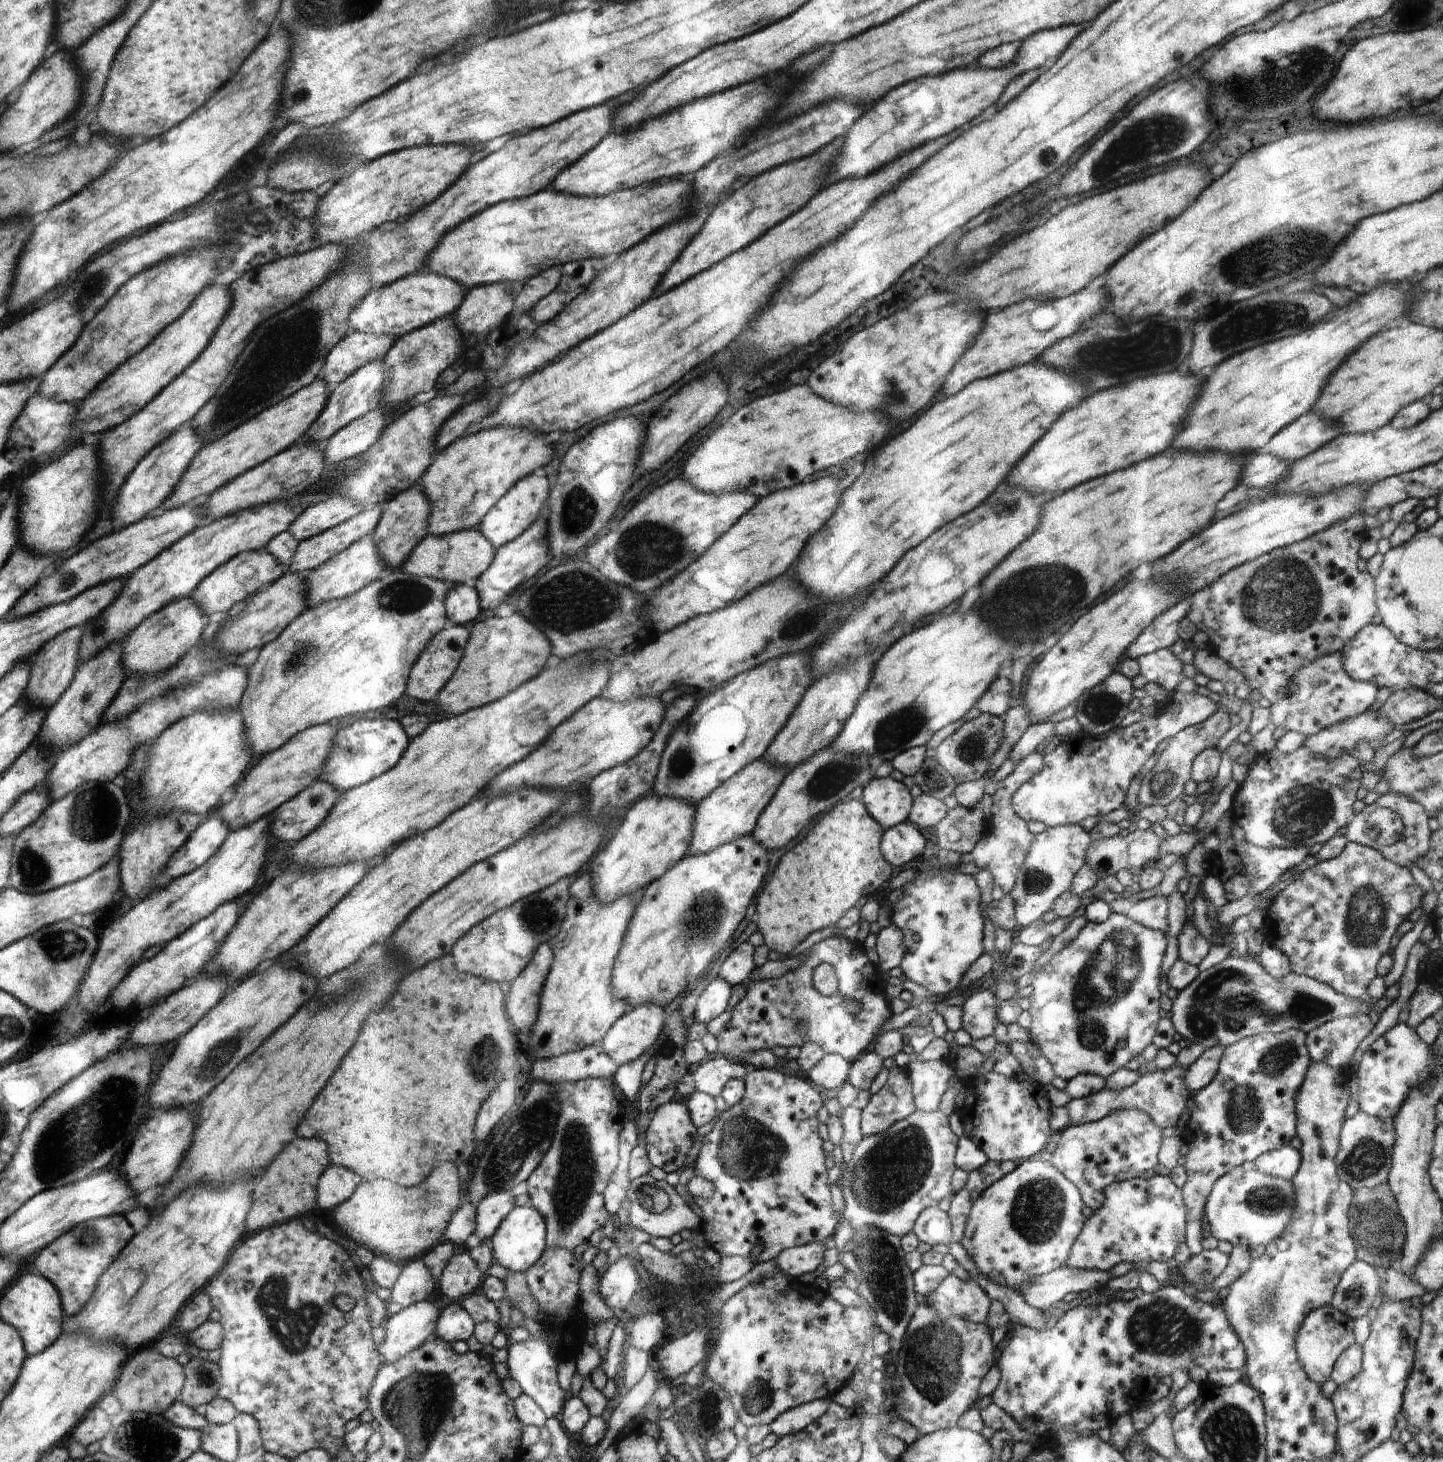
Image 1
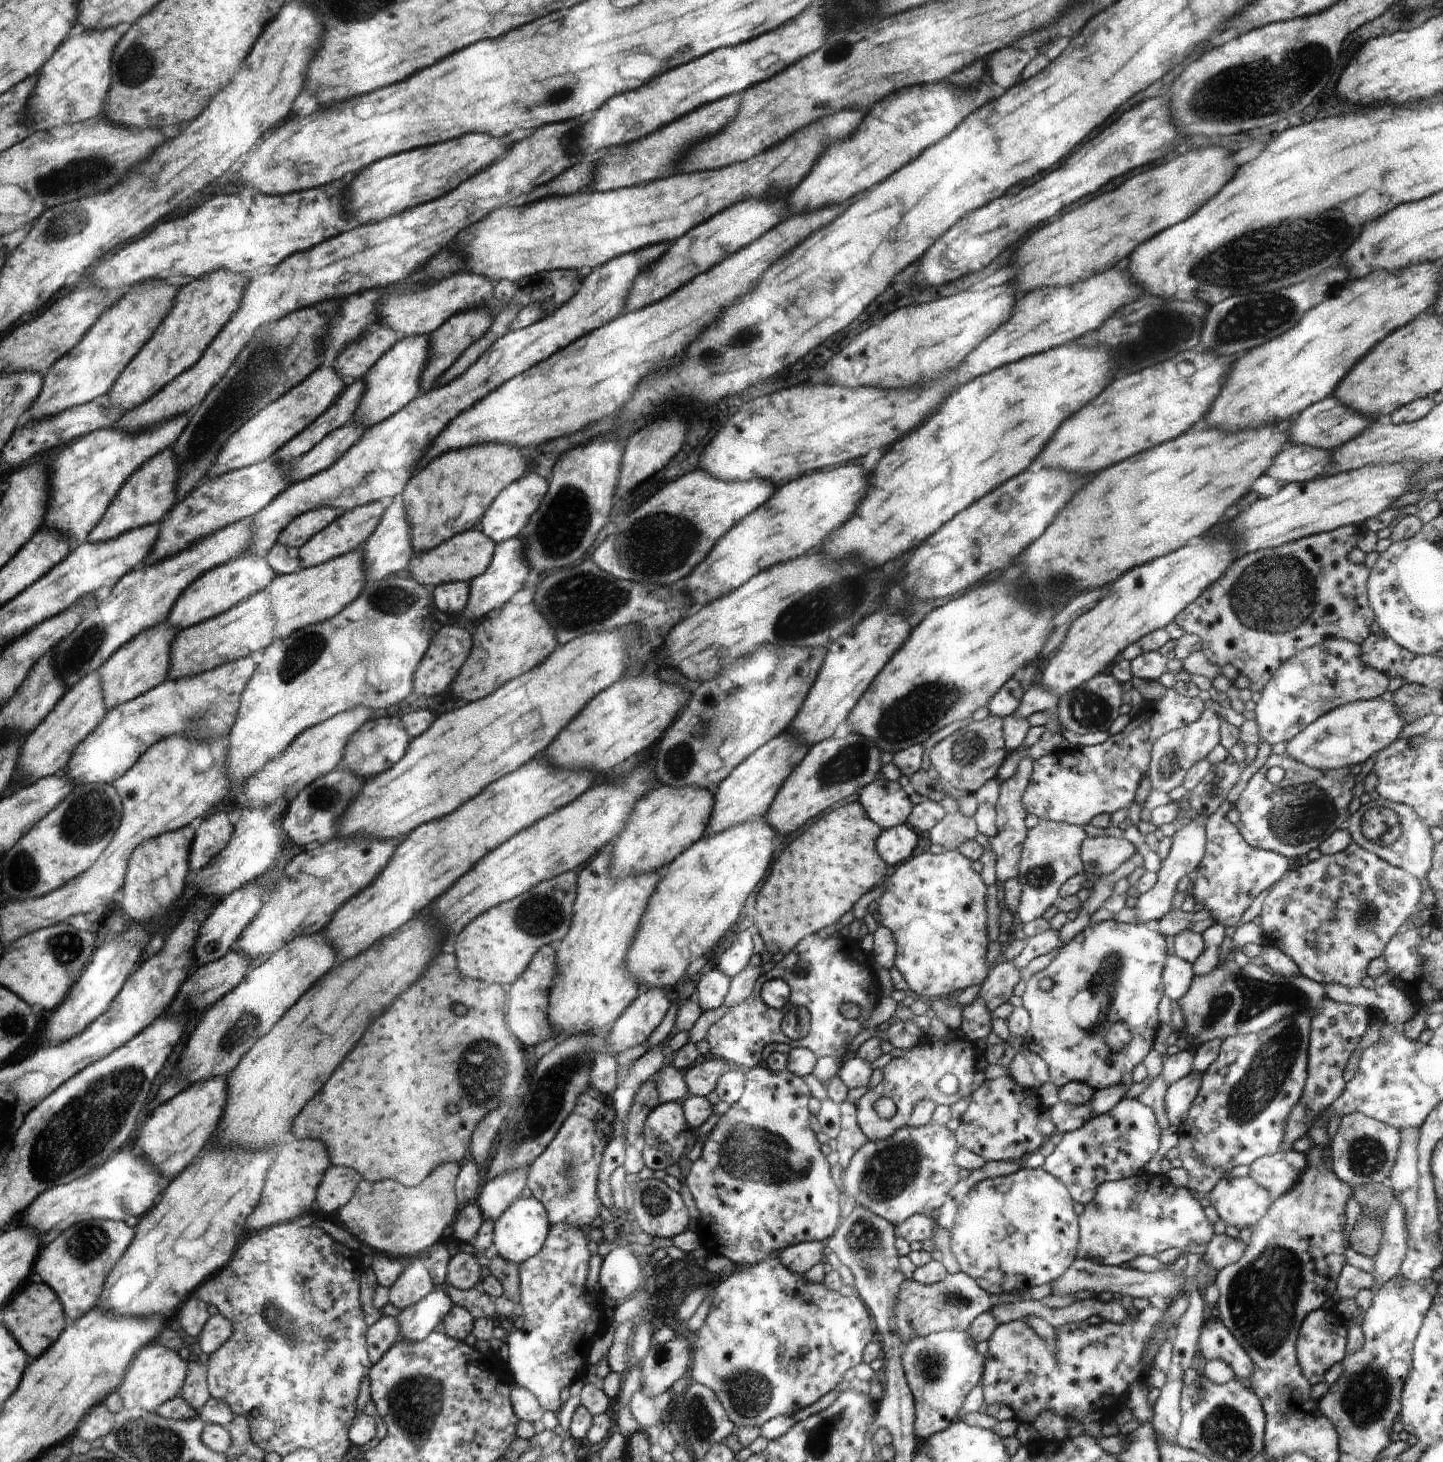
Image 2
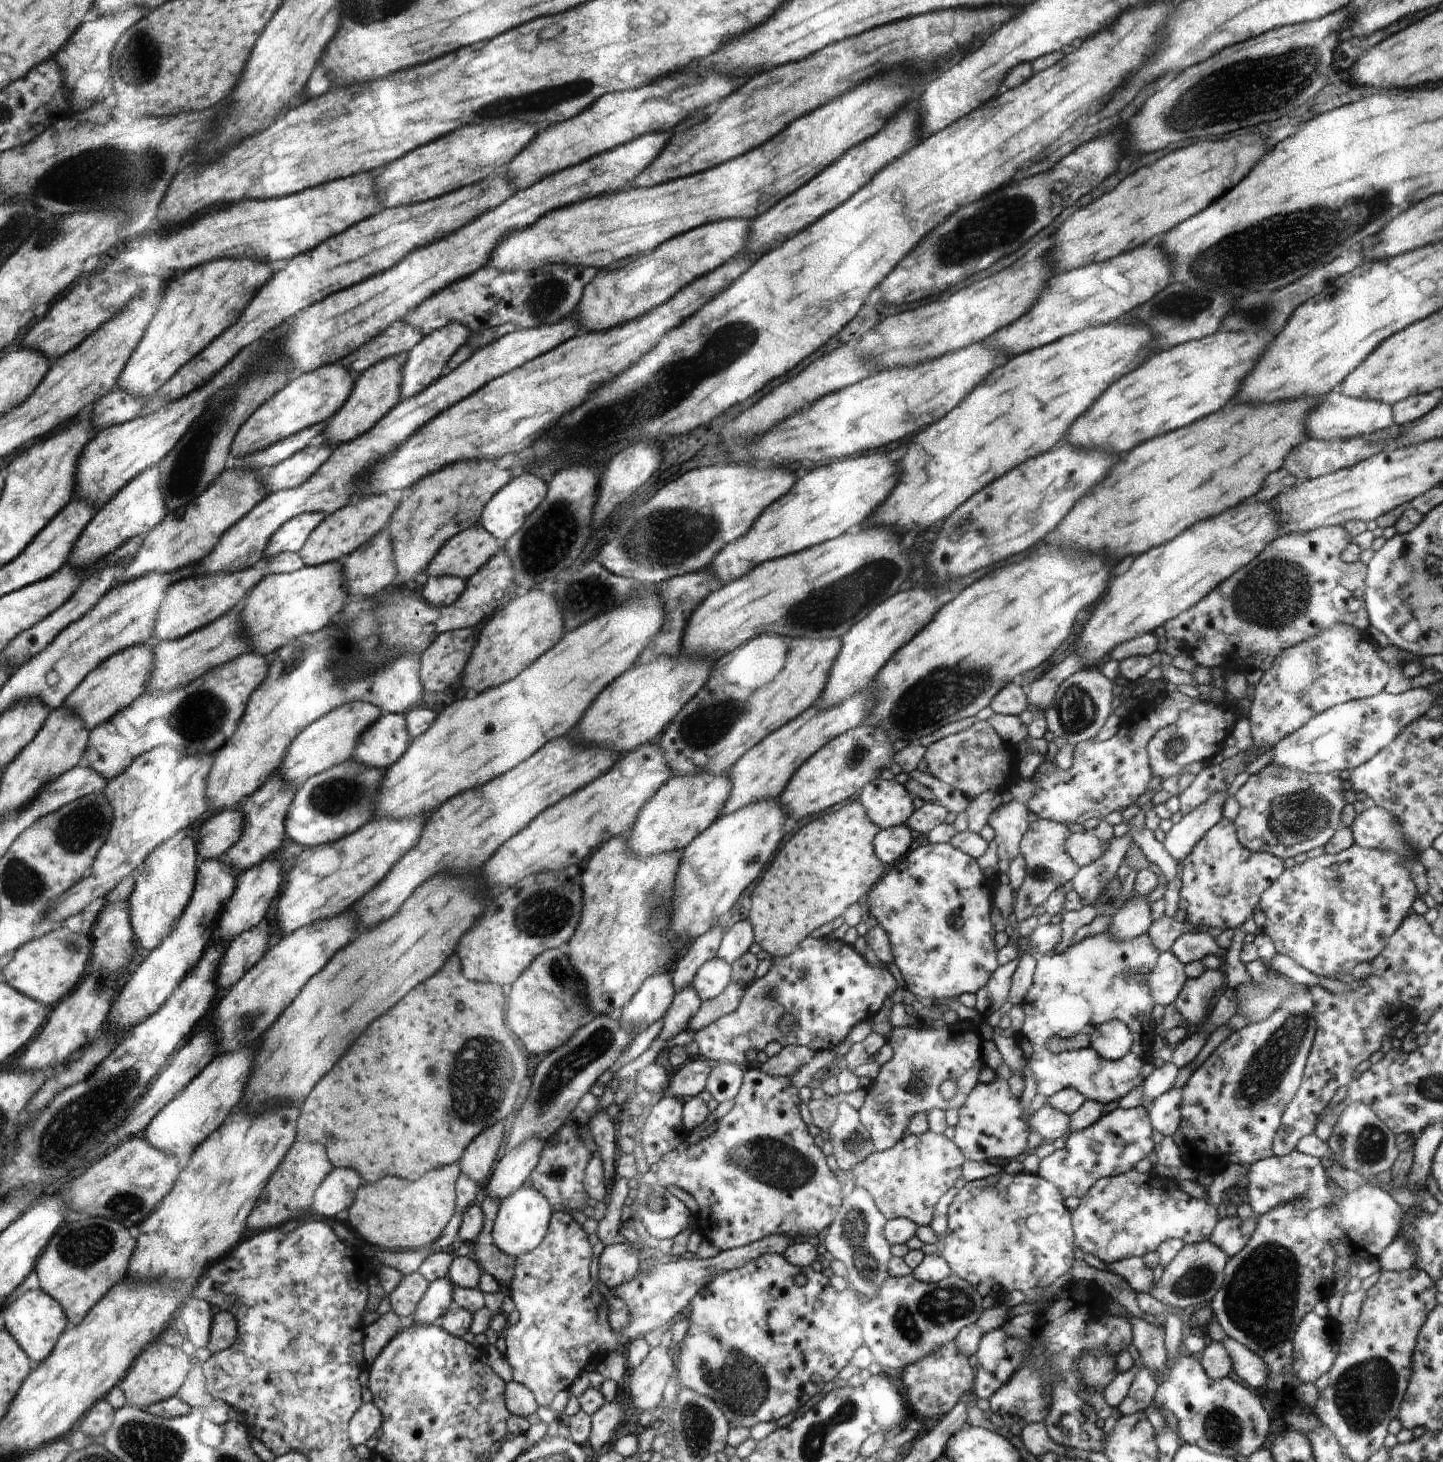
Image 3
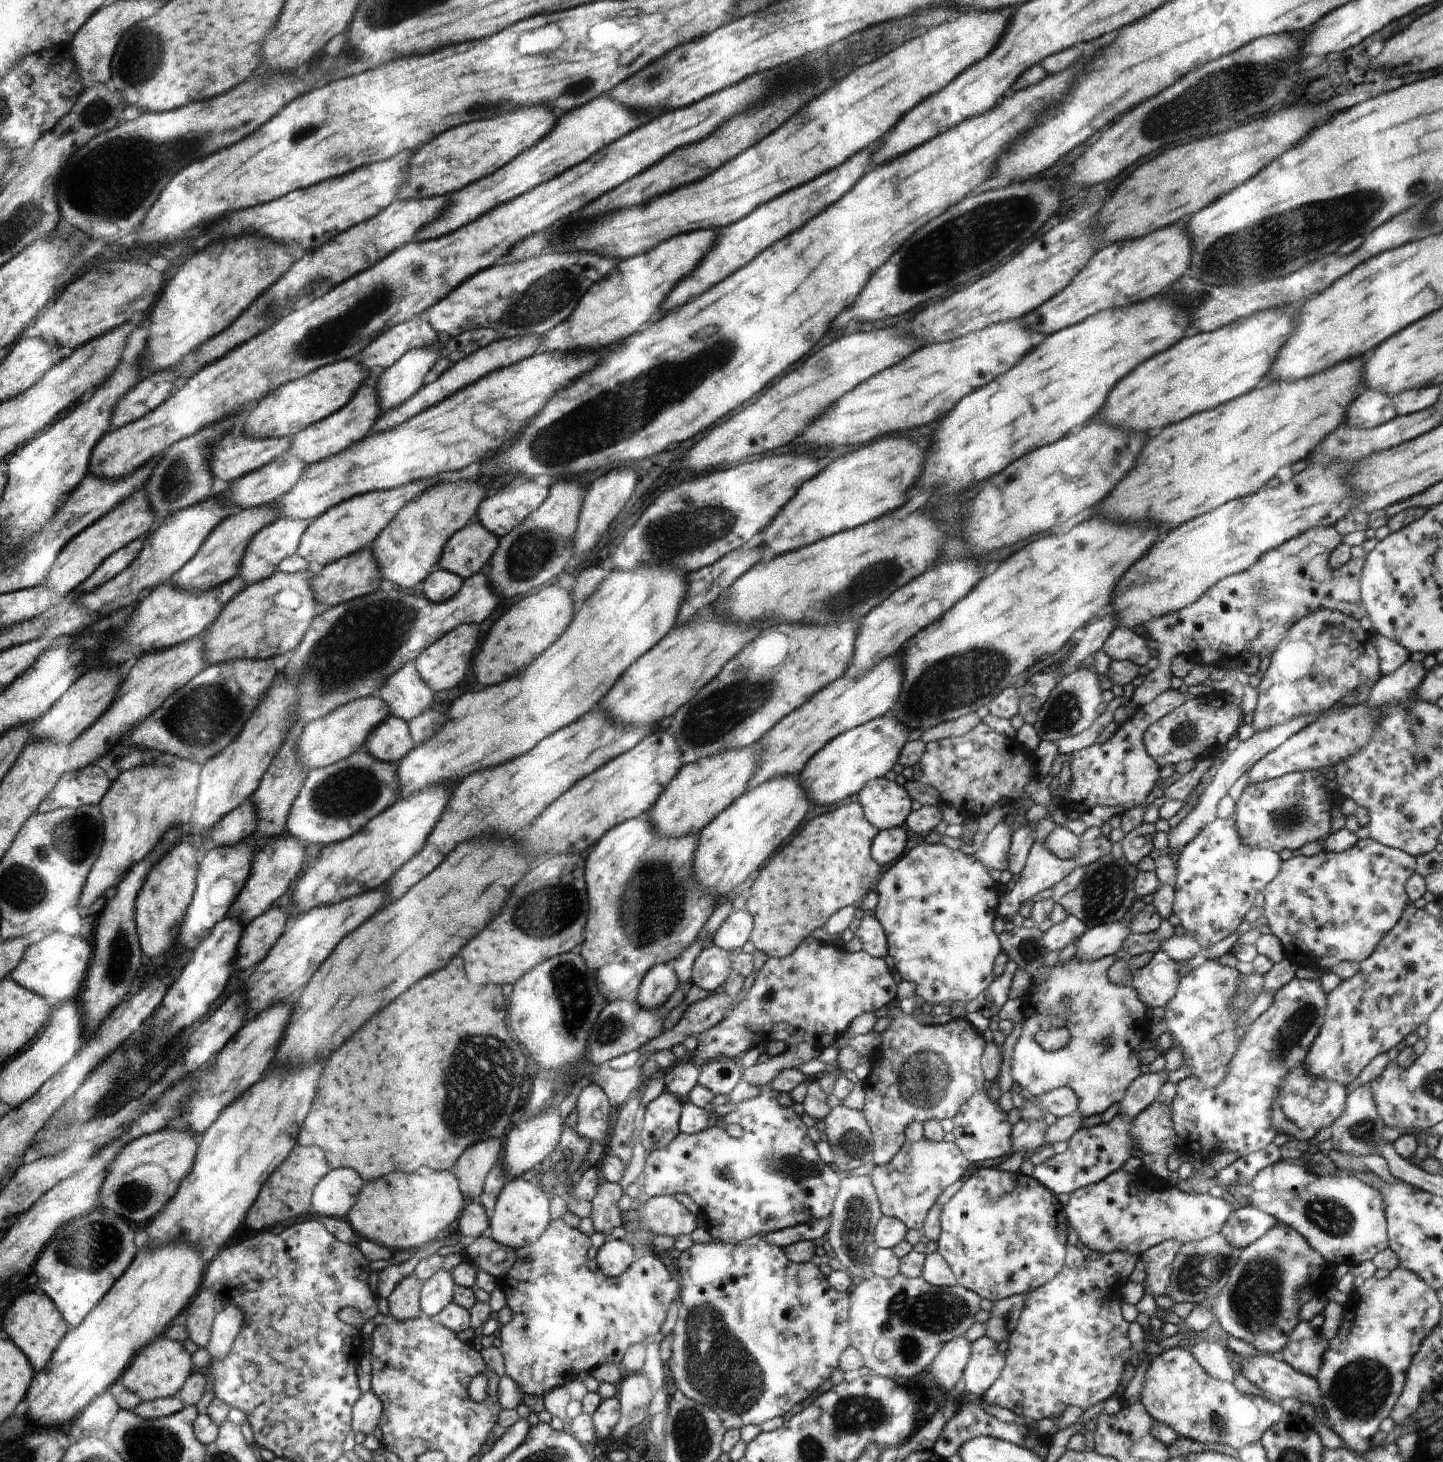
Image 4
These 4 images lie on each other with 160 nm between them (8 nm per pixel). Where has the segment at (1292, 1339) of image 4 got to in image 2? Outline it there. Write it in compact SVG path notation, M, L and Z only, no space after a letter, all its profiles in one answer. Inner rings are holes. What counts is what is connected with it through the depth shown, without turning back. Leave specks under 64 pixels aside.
M1325 1308L1310 1312L1310 1315L1306 1316L1302 1322L1296 1342L1297 1362L1302 1375L1310 1382L1310 1385L1323 1382L1325 1373L1334 1367L1334 1364L1342 1362L1348 1354L1347 1324L1348 1321L1338 1315L1334 1309L1326 1310Z

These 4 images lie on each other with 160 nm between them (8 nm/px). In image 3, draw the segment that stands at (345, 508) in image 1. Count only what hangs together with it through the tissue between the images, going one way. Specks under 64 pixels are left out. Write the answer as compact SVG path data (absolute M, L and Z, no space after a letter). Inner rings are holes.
M312 512L290 519L279 531L274 532L261 564L276 559L284 552L298 553L308 542L309 536L325 521L324 512Z

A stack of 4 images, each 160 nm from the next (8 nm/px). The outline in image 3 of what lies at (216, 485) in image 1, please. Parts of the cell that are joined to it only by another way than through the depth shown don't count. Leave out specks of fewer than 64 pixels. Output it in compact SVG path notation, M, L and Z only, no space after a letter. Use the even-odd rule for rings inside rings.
M345 362L333 363L320 367L316 371L304 372L300 376L296 376L294 380L285 385L277 395L273 396L267 403L254 412L252 418L241 428L237 433L232 447L232 454L236 458L244 458L248 454L262 451L262 448L267 448L278 443L280 440L289 439L290 436L297 435L298 432L305 431L306 428L313 427L316 424L326 423L338 411L341 411L348 402L349 397L353 393L353 388L356 386L357 379L353 373L345 366Z

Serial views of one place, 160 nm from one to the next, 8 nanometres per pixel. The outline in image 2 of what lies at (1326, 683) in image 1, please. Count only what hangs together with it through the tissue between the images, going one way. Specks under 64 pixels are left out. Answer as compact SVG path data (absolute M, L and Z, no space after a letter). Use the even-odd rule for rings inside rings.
M1332 637L1298 656L1286 660L1266 682L1260 700L1252 705L1260 742L1274 746L1288 742L1338 706L1382 697L1389 686L1386 674L1364 664L1360 645Z

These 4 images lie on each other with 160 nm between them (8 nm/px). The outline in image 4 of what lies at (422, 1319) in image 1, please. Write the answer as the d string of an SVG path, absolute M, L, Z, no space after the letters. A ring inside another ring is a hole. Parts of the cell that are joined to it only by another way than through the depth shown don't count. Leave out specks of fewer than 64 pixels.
M438 1272L426 1281L422 1288L421 1304L424 1315L435 1318L449 1303L453 1302L454 1282L448 1272Z

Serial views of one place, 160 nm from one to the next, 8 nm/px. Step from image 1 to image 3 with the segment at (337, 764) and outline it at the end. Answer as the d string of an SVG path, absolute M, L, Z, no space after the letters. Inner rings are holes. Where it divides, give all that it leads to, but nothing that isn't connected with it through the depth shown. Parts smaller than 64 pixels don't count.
M383 714L362 736L354 758L370 768L388 770L404 758L411 746L408 718L402 714Z

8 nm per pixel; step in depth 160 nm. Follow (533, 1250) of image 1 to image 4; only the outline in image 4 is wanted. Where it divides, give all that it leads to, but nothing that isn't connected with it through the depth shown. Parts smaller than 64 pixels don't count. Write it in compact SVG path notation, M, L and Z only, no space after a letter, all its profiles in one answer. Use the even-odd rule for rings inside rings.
M508 1178L508 1184L504 1186L502 1193L498 1196L494 1214L492 1214L492 1236L493 1240L514 1249L533 1244L544 1235L550 1222L550 1204L548 1196L534 1184L522 1180L522 1178Z

